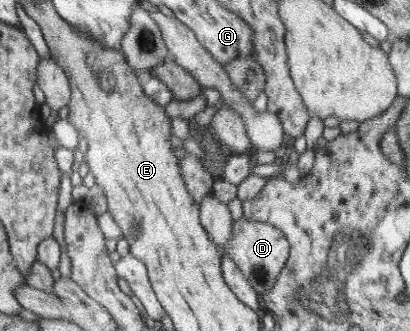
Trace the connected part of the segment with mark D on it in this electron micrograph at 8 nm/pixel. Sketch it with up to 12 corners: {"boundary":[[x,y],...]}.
{"boundary":[[233,220],[225,254],[259,294],[290,259],[274,225]]}

